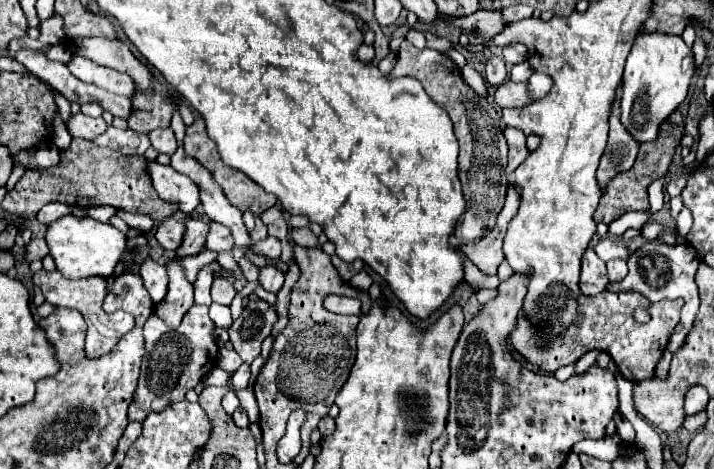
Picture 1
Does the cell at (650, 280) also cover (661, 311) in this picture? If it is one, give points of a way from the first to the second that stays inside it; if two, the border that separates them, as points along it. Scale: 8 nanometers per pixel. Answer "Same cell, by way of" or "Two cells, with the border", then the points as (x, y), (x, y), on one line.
Two cells, with the border (634, 292), (638, 292), (638, 294), (643, 294), (649, 301), (653, 302), (667, 299), (678, 299)

